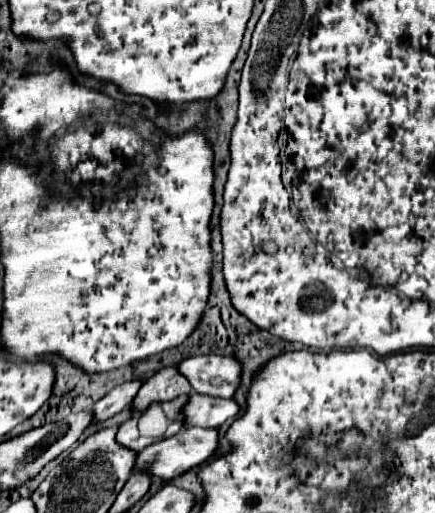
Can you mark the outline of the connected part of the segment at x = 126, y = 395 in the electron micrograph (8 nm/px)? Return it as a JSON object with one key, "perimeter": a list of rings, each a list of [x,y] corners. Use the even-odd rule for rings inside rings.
{"perimeter":[[[131,380],[131,382],[125,382],[117,388],[113,388],[107,396],[97,400],[93,404],[93,422],[91,424],[105,422],[105,420],[113,418],[115,414],[119,414],[125,406],[129,406],[133,402],[139,386],[141,386],[139,380]]]}

